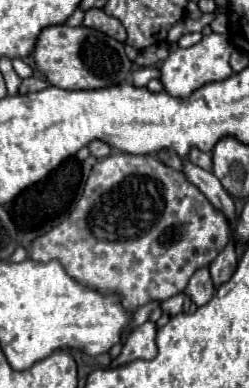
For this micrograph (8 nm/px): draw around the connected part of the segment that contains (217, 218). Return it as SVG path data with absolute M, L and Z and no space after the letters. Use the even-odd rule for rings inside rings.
M111 154L93 166L83 196L63 222L31 242L27 258L35 262L57 260L81 286L113 294L125 310L135 312L149 302L165 302L181 294L195 270L209 266L217 258L229 242L229 234L225 216L211 206L183 172L171 170L157 156Z

